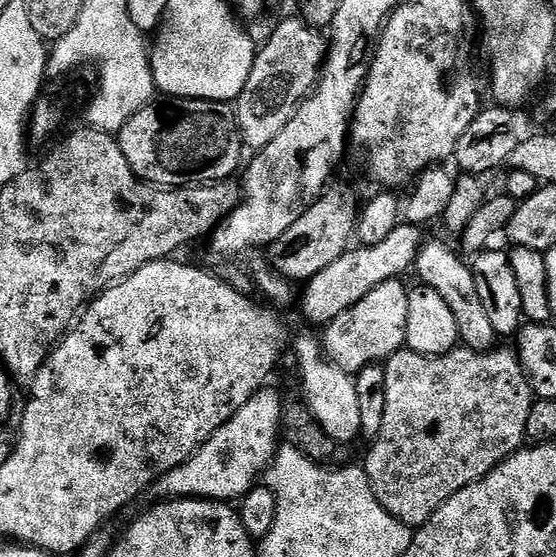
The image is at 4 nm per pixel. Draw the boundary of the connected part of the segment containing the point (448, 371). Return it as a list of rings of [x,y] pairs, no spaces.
[[[403,348],[397,354],[387,358],[384,365],[386,368],[386,391],[384,392],[386,407],[382,413],[382,428],[380,431],[382,443],[379,446],[372,447],[367,452],[364,469],[370,481],[372,492],[376,496],[376,500],[380,500],[382,507],[392,516],[396,516],[396,520],[400,520],[404,525],[417,528],[432,517],[436,512],[436,508],[440,508],[440,504],[452,500],[452,496],[456,496],[456,492],[460,492],[474,482],[478,482],[484,476],[488,476],[505,458],[511,458],[515,452],[523,449],[526,442],[528,412],[534,407],[536,395],[534,389],[530,387],[529,380],[526,379],[522,362],[513,349],[501,350],[501,348],[495,348],[483,352],[480,350],[455,348],[446,354],[431,356],[428,354],[417,354],[414,350]]]

